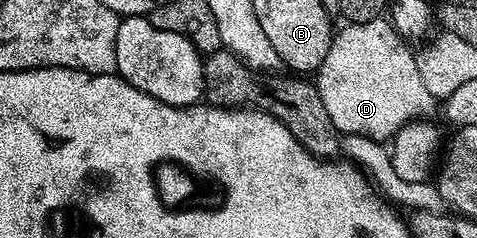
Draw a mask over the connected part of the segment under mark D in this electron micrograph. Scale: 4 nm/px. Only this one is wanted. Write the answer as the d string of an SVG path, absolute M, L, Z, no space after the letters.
M379 16L373 21L347 23L343 27L332 36L330 49L315 72L319 96L336 131L343 135L365 136L383 143L396 135L404 124L428 116L427 113L434 105L436 108L436 96L425 88L416 56L410 55L408 44L396 33L388 18Z

